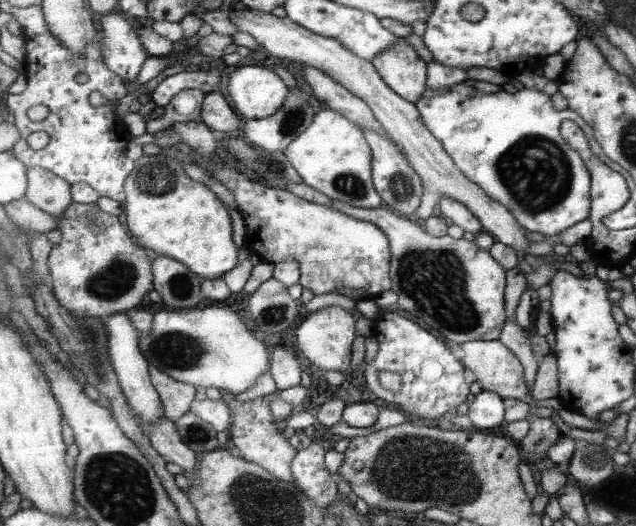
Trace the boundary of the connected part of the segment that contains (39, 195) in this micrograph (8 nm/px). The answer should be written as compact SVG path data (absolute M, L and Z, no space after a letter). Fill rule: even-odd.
M29 169L29 191L25 195L39 209L61 217L75 203L73 185L49 169Z

